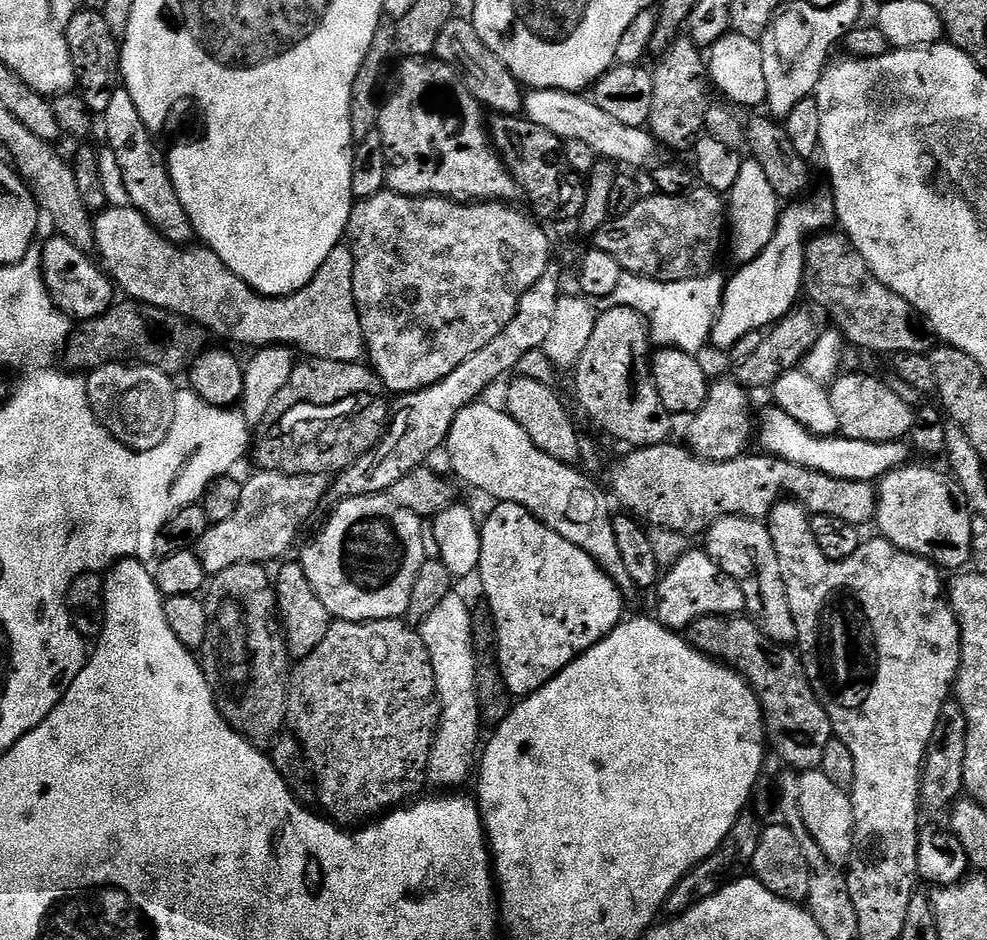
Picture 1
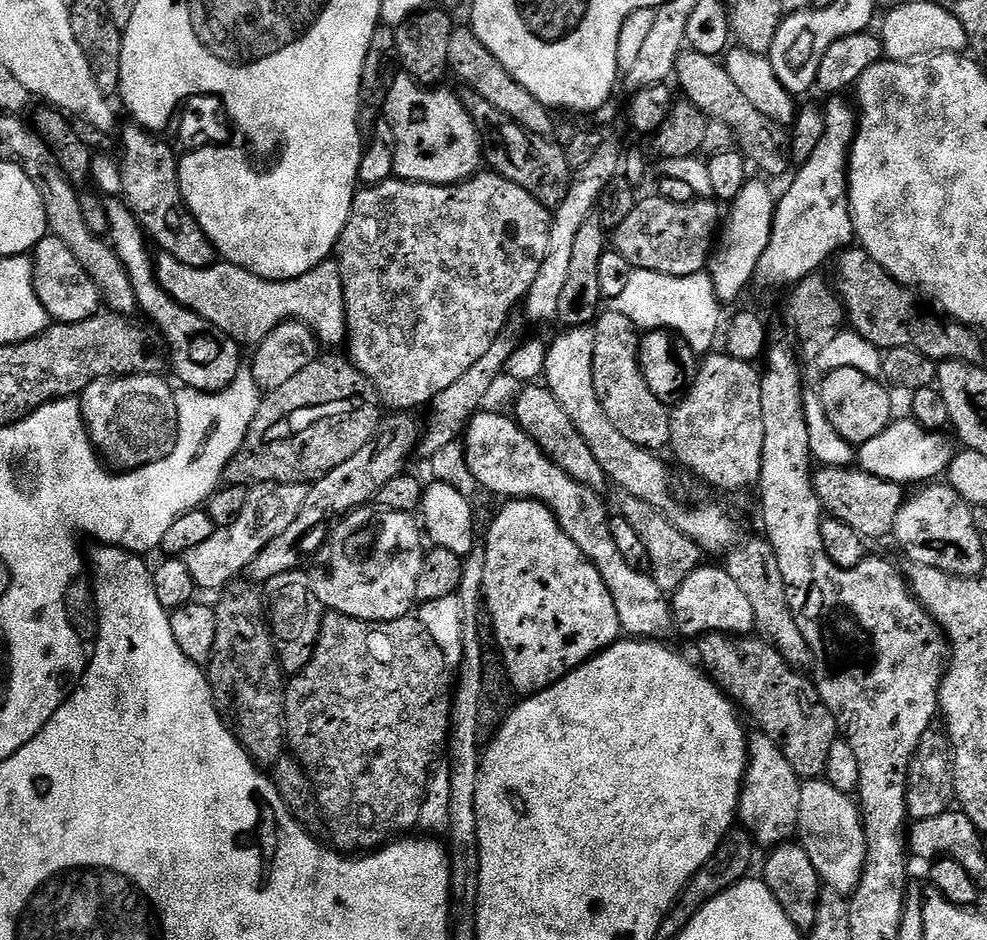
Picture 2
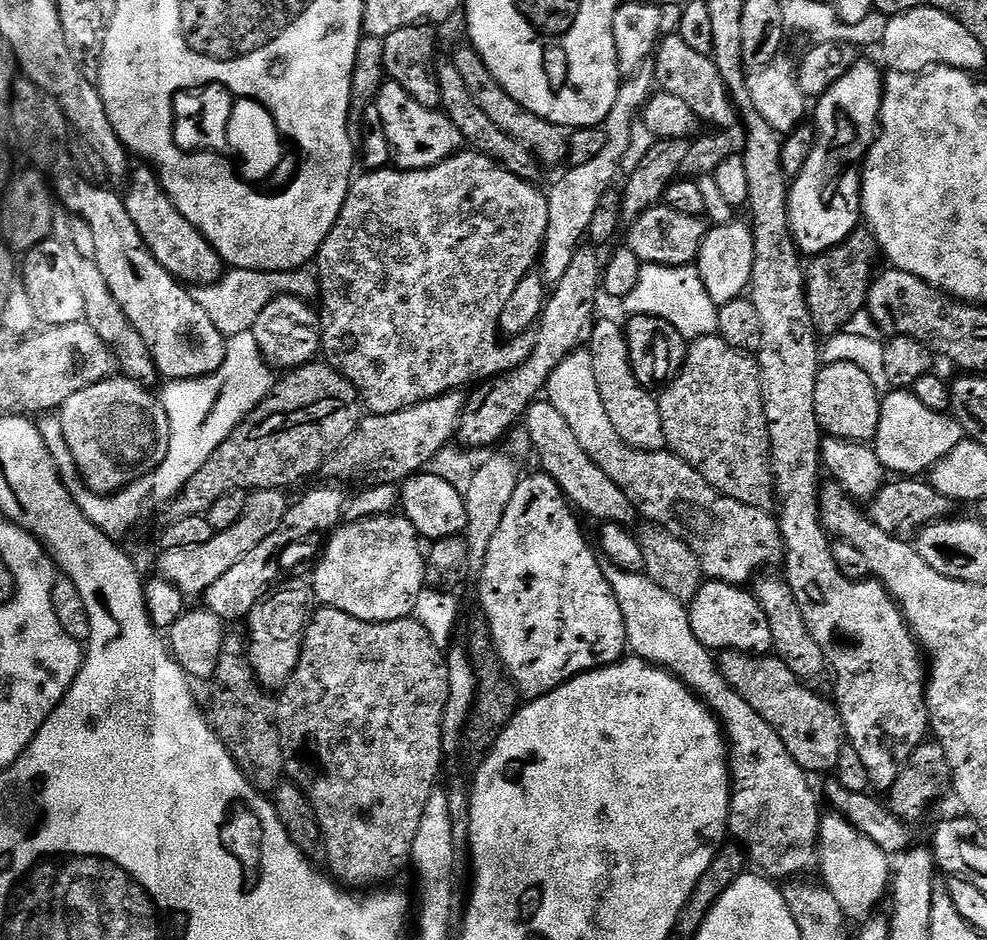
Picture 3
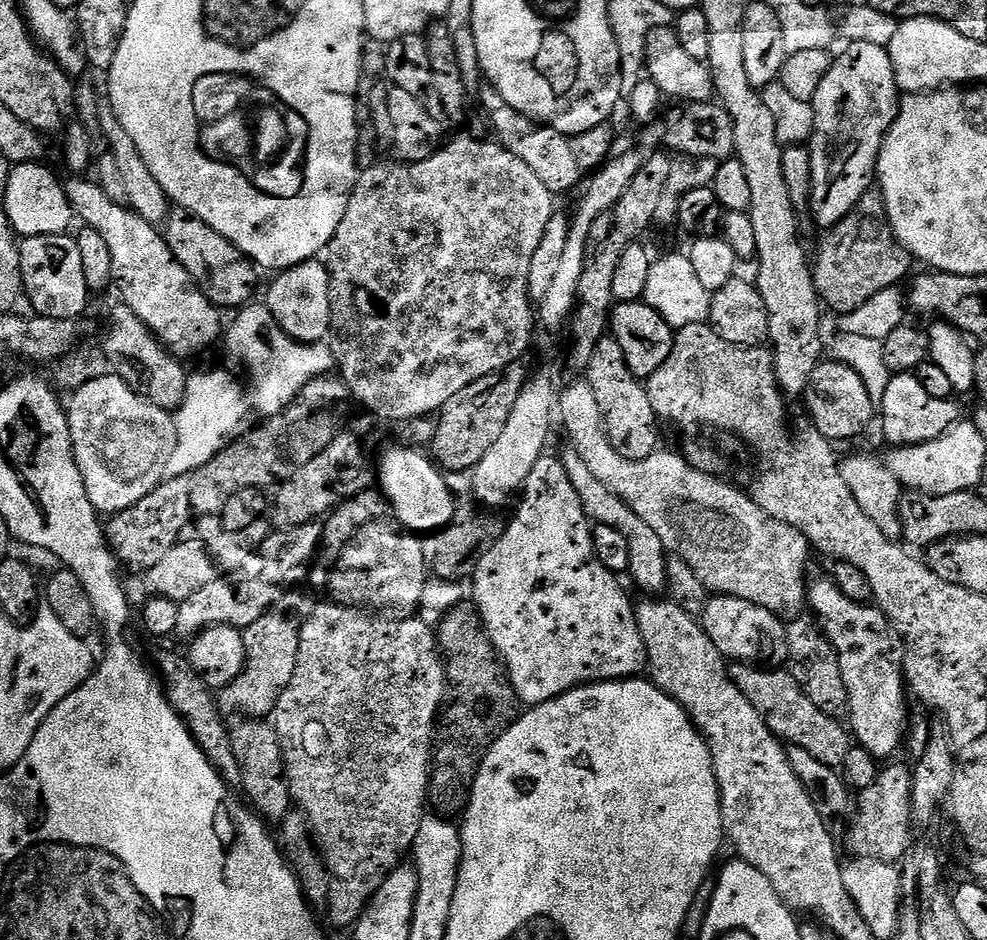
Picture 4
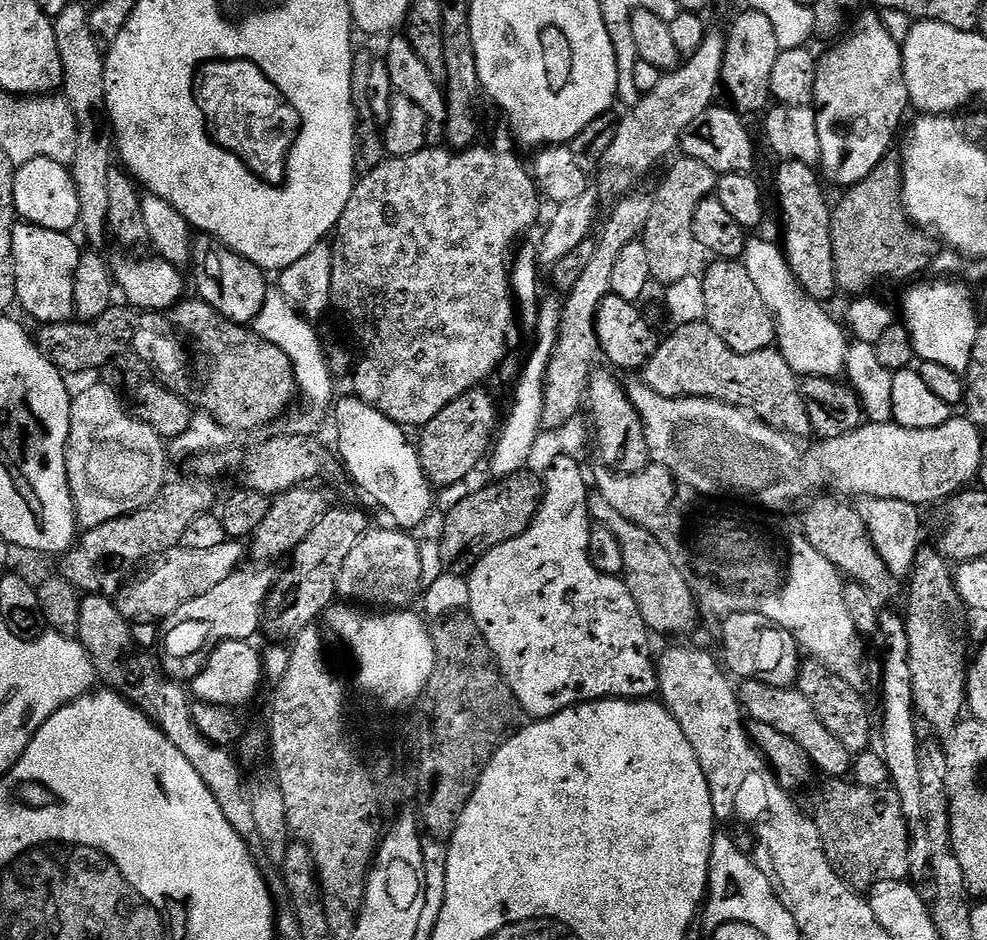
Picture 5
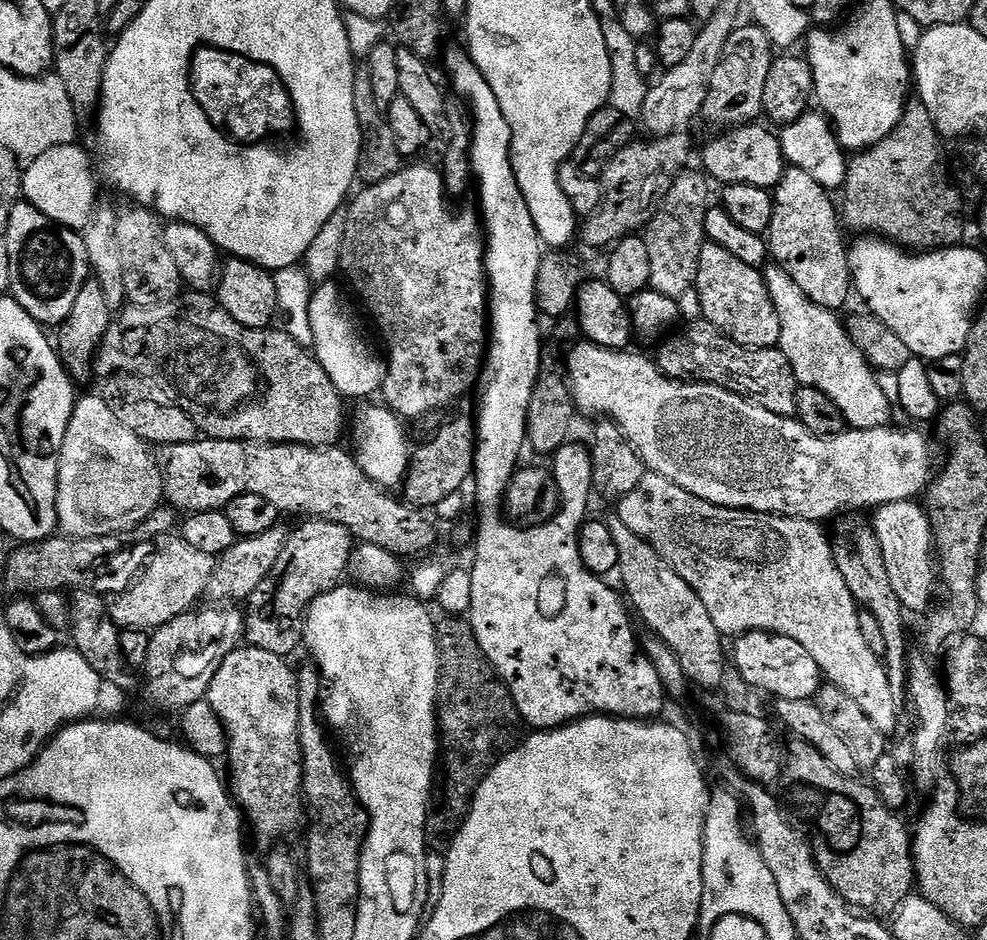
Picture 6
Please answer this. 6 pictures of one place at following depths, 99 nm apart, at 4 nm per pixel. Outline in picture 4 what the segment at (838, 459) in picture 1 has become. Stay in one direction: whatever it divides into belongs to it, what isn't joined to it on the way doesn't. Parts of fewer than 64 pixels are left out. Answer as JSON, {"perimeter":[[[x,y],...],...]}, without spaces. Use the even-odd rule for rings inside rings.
{"perimeter":[[[896,374],[891,377],[886,394],[878,406],[878,416],[884,419],[884,436],[892,446],[925,444],[946,434],[961,423],[960,408],[955,399],[934,398],[922,387],[914,374]]]}

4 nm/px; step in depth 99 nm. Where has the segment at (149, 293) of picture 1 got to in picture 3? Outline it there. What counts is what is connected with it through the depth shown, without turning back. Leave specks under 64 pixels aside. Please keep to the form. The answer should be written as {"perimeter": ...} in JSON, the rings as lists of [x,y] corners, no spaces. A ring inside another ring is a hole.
{"perimeter":[[[311,267],[291,272],[255,272],[249,268],[237,268],[225,273],[217,284],[207,285],[202,296],[208,306],[208,313],[214,318],[225,336],[231,338],[243,332],[253,331],[261,323],[264,311],[280,296],[312,298],[322,288],[321,281],[311,272]]]}

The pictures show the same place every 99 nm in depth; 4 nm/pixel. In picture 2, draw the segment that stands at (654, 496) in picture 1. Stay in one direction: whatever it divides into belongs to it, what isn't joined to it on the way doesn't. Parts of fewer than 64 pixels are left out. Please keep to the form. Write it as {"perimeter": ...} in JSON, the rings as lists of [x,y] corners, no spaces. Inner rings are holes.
{"perimeter":[[[824,466],[815,473],[814,479],[820,507],[831,519],[846,522],[846,526],[854,526],[854,530],[858,530],[858,534],[868,542],[880,540],[883,536],[892,536],[892,527],[898,518],[898,510],[906,499],[905,485],[883,480],[869,472],[862,472],[856,466]]]}

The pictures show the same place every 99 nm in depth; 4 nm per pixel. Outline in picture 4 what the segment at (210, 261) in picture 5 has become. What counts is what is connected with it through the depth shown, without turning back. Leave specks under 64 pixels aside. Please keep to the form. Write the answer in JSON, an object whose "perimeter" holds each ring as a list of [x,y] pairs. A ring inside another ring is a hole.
{"perimeter":[[[176,210],[169,215],[162,228],[162,235],[167,248],[174,258],[190,274],[190,278],[202,290],[202,294],[217,309],[236,308],[240,310],[253,299],[256,292],[258,269],[248,257],[244,256],[222,234],[210,230],[195,216],[189,216],[183,210]]]}

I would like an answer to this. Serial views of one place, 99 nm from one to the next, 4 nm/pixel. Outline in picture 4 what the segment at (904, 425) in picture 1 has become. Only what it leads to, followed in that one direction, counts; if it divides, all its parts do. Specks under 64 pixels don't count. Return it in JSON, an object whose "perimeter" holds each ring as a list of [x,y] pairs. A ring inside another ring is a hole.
{"perimeter":[[[833,358],[825,359],[816,367],[814,374],[810,374],[802,403],[812,415],[811,427],[818,429],[826,439],[833,442],[852,440],[862,435],[871,426],[872,416],[874,420],[874,405],[862,378],[850,366]]]}

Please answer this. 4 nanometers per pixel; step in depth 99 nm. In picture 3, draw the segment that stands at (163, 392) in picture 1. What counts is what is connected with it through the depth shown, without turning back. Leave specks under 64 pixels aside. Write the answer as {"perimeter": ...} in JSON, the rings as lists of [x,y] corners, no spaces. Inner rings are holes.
{"perimeter":[[[103,380],[64,403],[64,432],[68,435],[77,464],[96,492],[115,494],[133,480],[153,472],[172,449],[173,413],[148,388],[136,380]]]}

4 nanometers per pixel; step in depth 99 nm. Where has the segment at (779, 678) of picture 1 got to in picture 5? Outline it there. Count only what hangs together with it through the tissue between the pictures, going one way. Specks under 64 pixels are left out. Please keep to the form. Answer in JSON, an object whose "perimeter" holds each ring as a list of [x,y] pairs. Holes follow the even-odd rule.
{"perimeter":[[[745,680],[739,685],[740,703],[747,715],[762,726],[774,726],[774,730],[786,734],[786,738],[794,738],[802,750],[812,759],[813,765],[825,772],[828,778],[844,778],[852,771],[854,756],[848,752],[843,742],[832,733],[822,719],[818,718],[810,698],[806,698],[795,687],[779,688],[766,682]]]}

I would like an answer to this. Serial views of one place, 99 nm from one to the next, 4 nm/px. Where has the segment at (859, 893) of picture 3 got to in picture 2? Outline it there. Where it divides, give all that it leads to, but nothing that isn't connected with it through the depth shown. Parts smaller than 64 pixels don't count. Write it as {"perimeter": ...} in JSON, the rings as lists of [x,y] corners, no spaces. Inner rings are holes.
{"perimeter":[[[823,778],[804,780],[800,789],[802,806],[798,836],[810,854],[810,862],[814,862],[814,870],[818,870],[821,881],[831,891],[841,894],[855,892],[864,876],[868,853],[864,821],[857,801],[847,792],[834,790],[834,786],[830,786],[830,782]]]}

